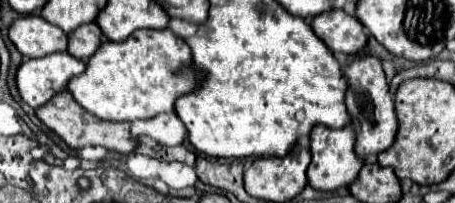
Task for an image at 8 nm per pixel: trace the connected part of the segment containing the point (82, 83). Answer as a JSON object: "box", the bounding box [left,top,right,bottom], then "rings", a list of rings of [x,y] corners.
{"box":[66,28,202,120],"rings":[[[168,28],[136,30],[122,42],[104,40],[86,62],[84,74],[70,78],[66,88],[84,110],[100,120],[150,120],[162,112],[172,112],[176,98],[194,90],[202,80],[202,76],[190,68],[190,58],[188,44]]]}

